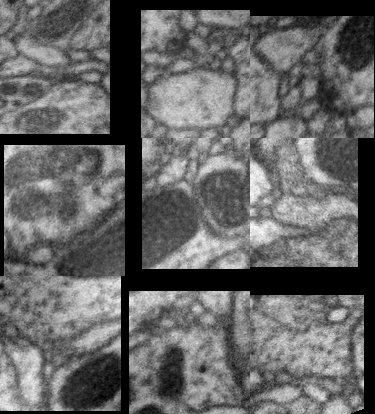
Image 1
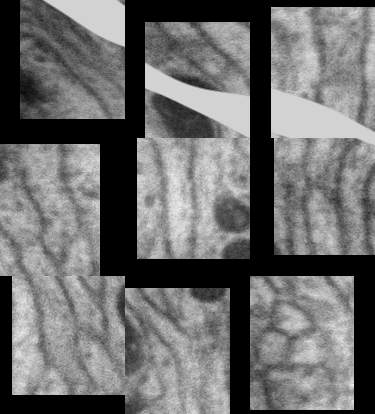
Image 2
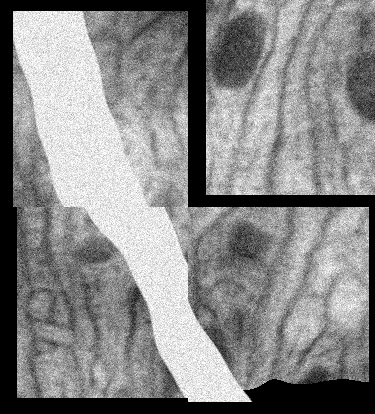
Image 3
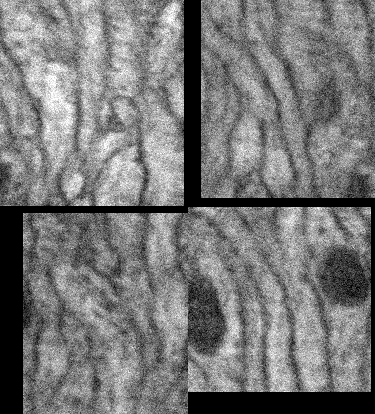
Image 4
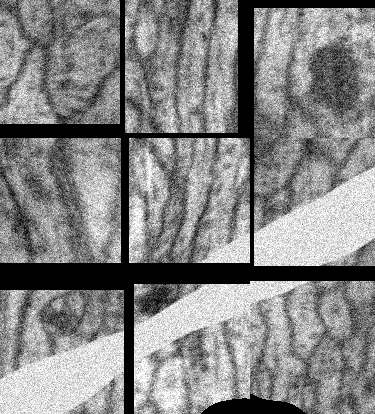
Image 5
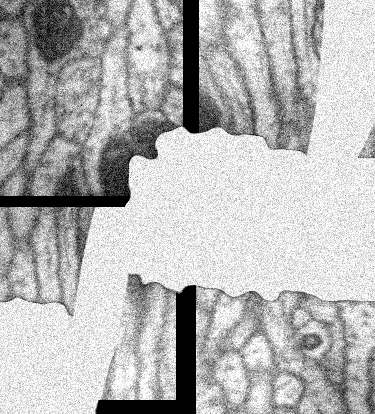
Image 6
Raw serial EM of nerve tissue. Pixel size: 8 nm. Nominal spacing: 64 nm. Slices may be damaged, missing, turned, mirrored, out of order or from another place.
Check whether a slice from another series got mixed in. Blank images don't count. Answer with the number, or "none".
1

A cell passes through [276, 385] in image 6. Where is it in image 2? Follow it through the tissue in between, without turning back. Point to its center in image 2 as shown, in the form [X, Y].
[312, 349]

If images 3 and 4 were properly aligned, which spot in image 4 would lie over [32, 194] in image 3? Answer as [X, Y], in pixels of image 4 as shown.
[145, 385]

